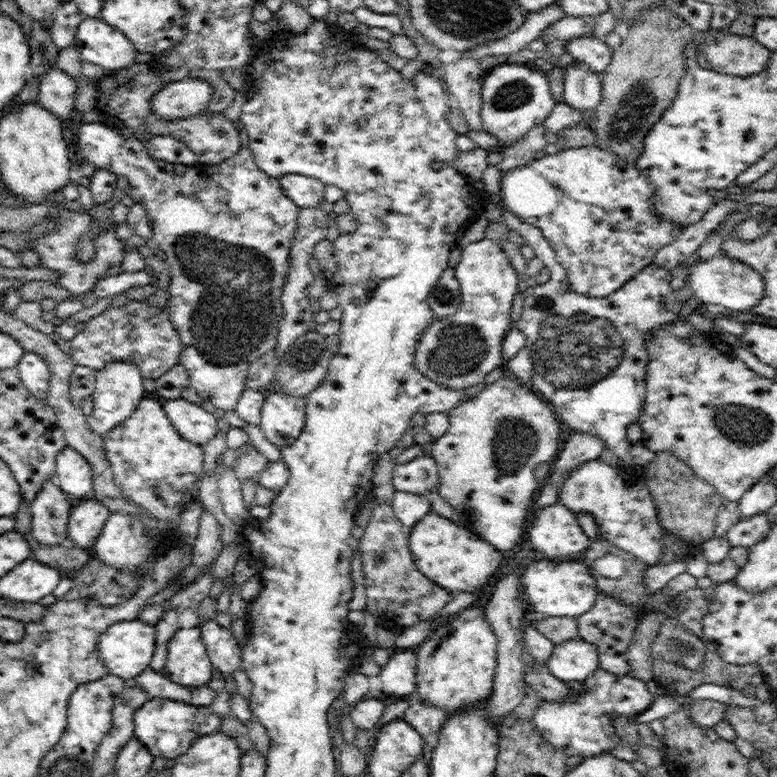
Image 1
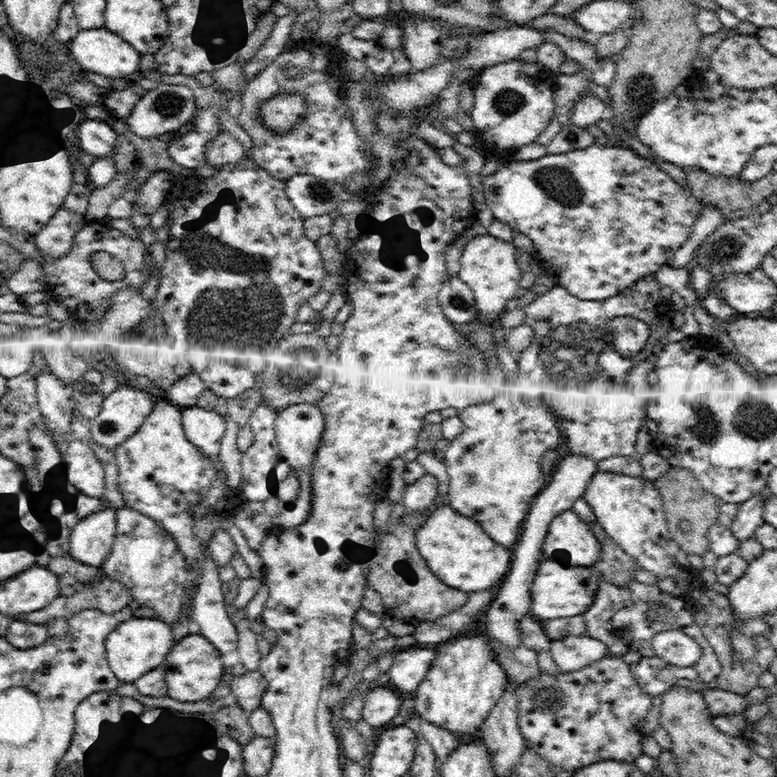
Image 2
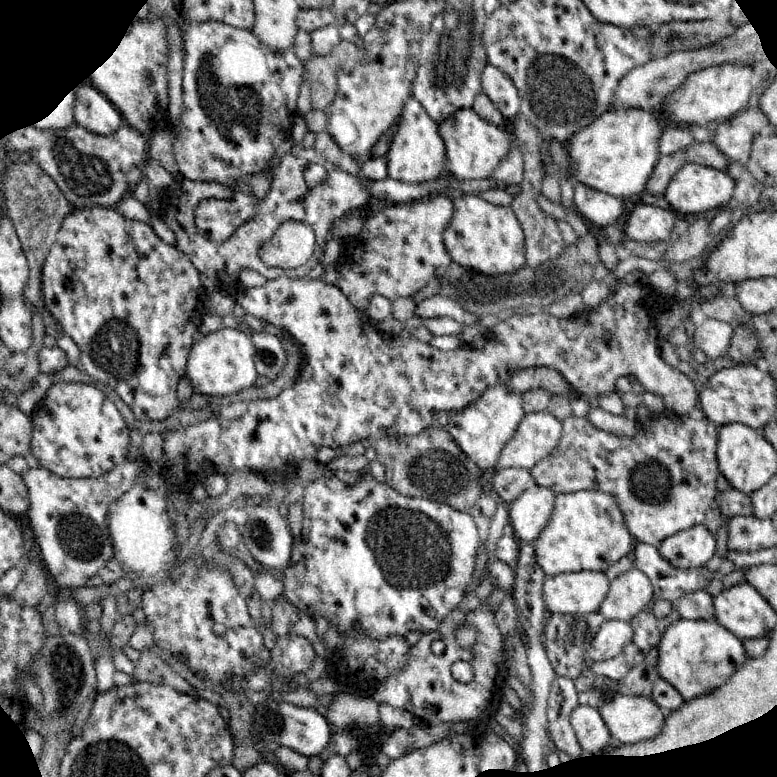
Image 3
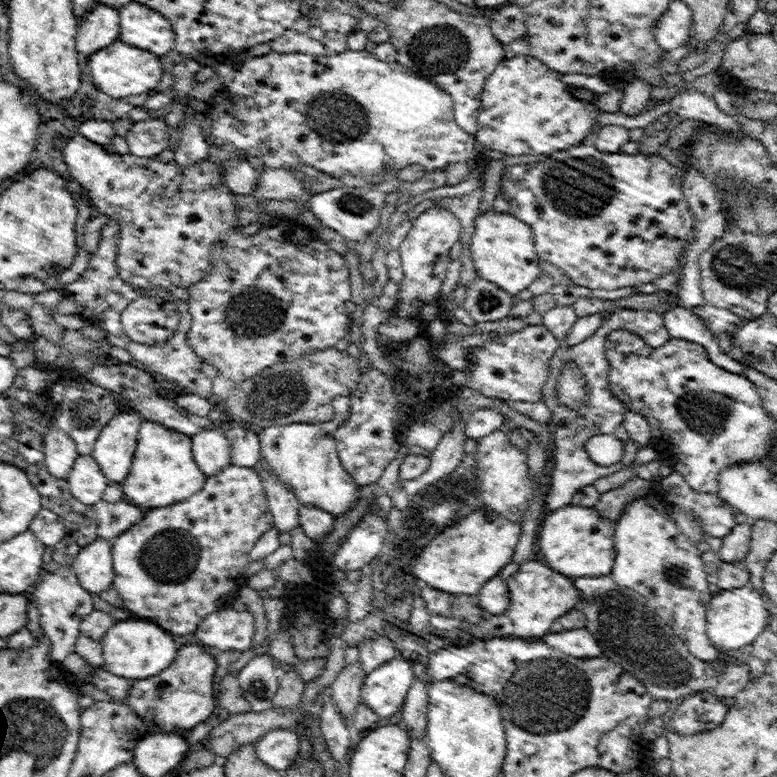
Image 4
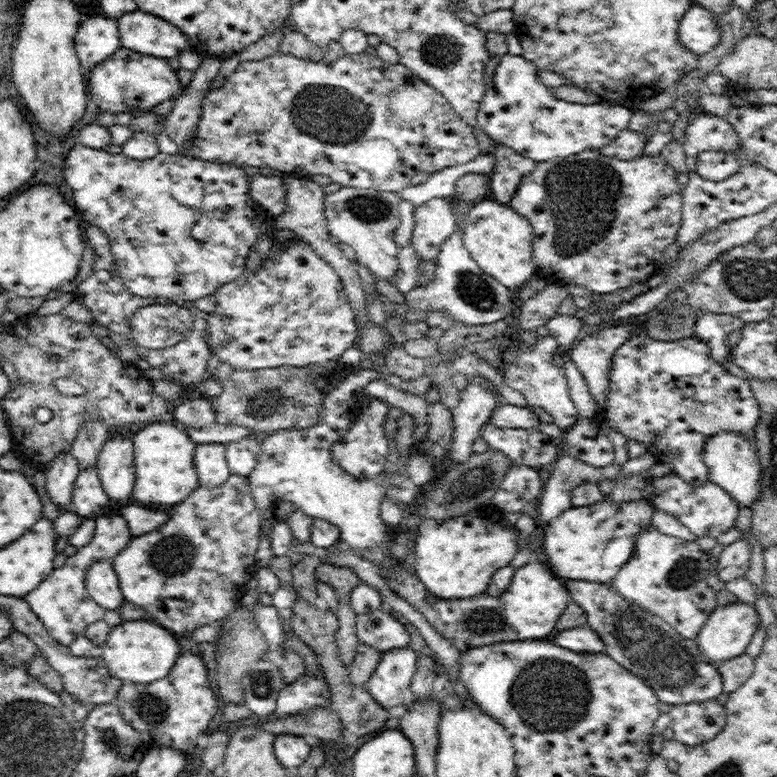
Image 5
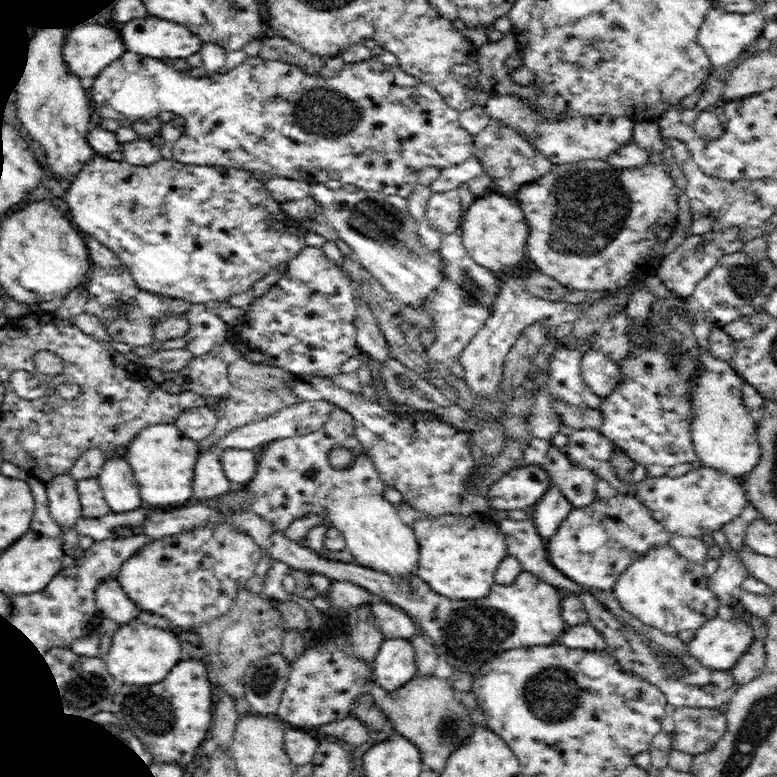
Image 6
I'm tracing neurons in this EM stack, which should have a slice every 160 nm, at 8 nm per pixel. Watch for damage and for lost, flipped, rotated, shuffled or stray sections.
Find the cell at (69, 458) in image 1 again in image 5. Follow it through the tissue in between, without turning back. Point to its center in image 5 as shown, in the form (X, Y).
(90, 500)

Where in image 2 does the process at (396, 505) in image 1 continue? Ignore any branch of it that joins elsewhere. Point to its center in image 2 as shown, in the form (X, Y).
(418, 497)

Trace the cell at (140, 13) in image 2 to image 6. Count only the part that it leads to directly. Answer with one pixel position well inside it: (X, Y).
(156, 38)

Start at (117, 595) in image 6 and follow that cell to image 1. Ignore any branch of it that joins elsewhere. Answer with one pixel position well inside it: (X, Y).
(87, 520)

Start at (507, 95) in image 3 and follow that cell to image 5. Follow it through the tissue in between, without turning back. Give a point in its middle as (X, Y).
(582, 640)

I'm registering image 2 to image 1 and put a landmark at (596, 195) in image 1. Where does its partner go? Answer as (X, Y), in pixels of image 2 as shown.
(591, 195)

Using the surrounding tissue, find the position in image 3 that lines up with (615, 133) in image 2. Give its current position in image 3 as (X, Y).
(47, 338)

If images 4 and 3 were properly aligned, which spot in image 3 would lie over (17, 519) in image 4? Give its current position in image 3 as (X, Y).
(703, 625)

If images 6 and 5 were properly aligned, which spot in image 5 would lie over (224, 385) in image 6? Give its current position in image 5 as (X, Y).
(224, 385)

